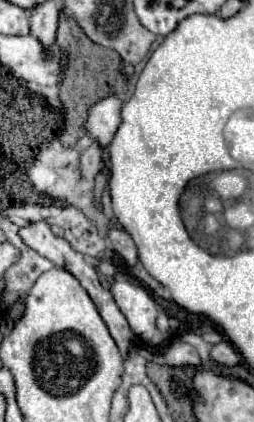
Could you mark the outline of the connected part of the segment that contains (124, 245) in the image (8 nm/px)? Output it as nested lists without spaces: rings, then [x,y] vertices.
[[[111,227],[111,229],[107,229],[107,235],[113,241],[113,249],[127,261],[127,265],[129,267],[135,265],[135,261],[137,261],[137,249],[135,249],[135,243],[129,237],[129,233],[125,233],[123,229]]]

